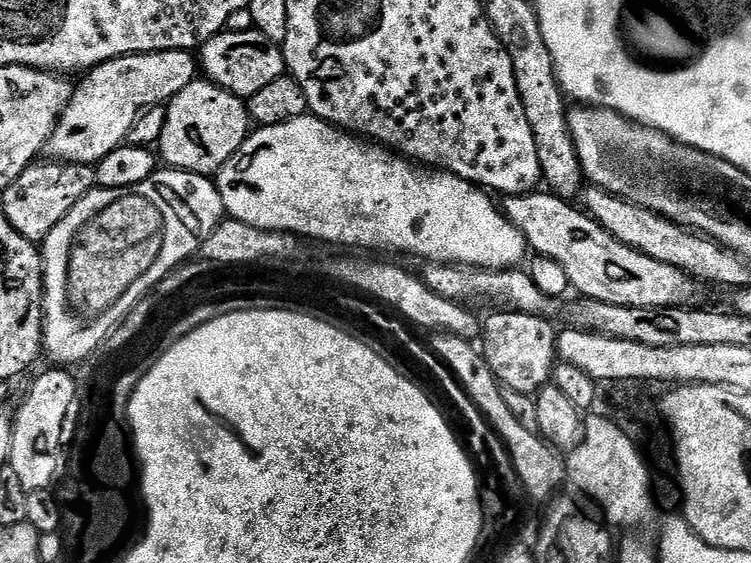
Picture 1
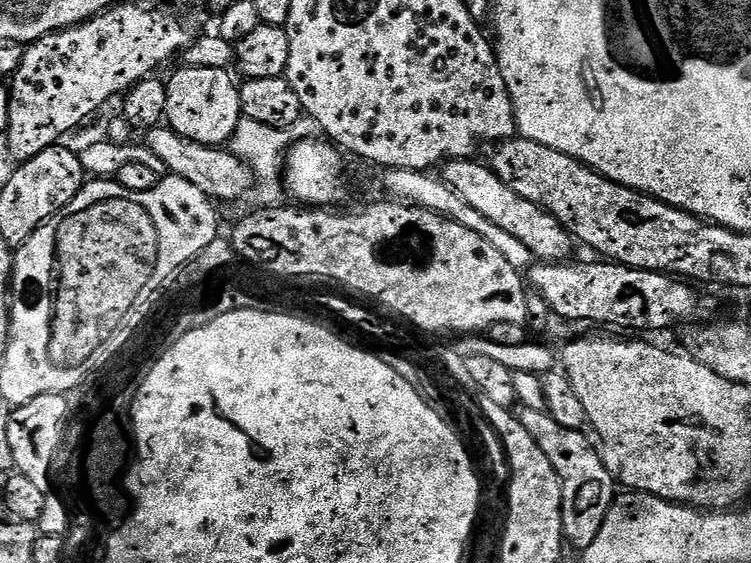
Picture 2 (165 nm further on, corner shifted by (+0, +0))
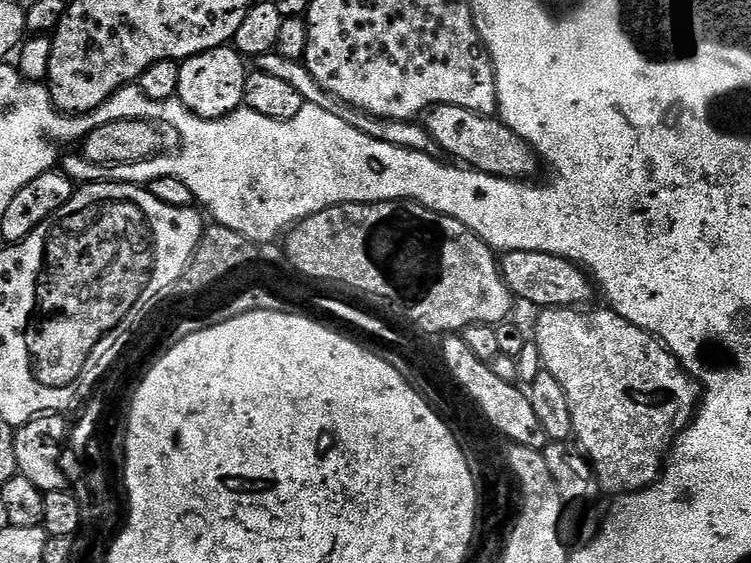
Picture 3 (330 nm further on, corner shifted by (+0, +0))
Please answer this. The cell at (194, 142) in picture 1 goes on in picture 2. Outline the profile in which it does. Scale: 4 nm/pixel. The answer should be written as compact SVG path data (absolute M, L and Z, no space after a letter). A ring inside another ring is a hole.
M180 66L180 69L166 80L167 127L174 129L182 138L199 144L227 145L242 119L240 90L237 81L232 81L232 74L227 68L206 70Z

